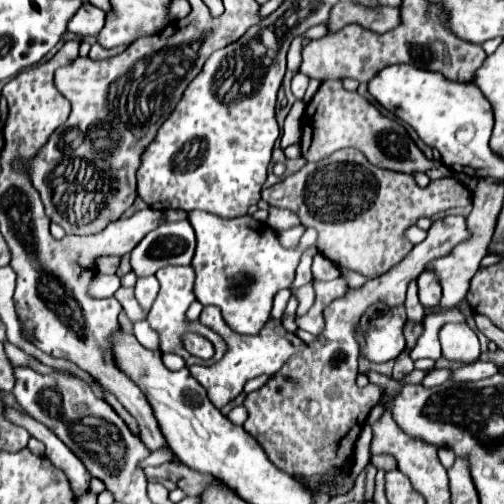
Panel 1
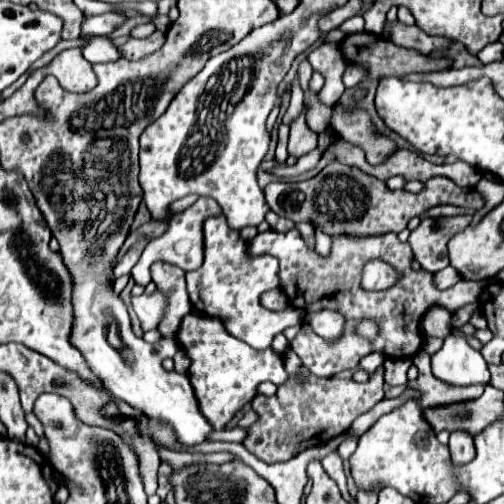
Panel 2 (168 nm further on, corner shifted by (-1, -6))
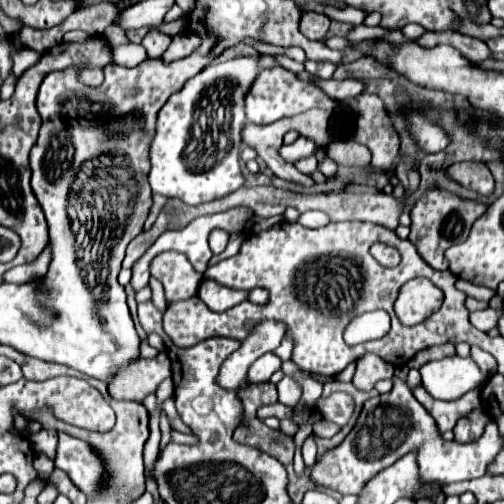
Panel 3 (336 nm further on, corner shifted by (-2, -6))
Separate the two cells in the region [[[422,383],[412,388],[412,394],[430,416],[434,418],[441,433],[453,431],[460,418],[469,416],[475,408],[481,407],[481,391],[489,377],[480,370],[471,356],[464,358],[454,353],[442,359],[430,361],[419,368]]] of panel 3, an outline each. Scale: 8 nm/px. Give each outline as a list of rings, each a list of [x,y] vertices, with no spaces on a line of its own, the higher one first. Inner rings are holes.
[[[456,353],[423,364],[419,373],[428,394],[444,401],[457,400],[472,390],[482,391],[489,380],[471,356],[464,358]]]
[[[418,384],[416,388],[412,388],[412,394],[430,416],[434,418],[436,425],[441,433],[445,431],[453,431],[454,426],[460,421],[460,418],[469,416],[475,408],[481,407],[481,391],[472,390],[463,394],[461,398],[453,401],[437,400],[432,398],[424,386]]]

